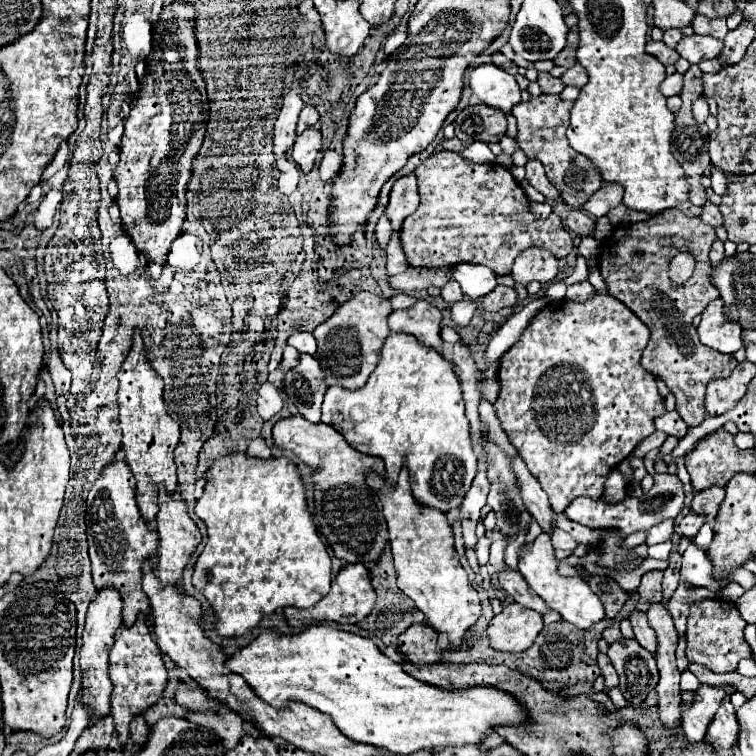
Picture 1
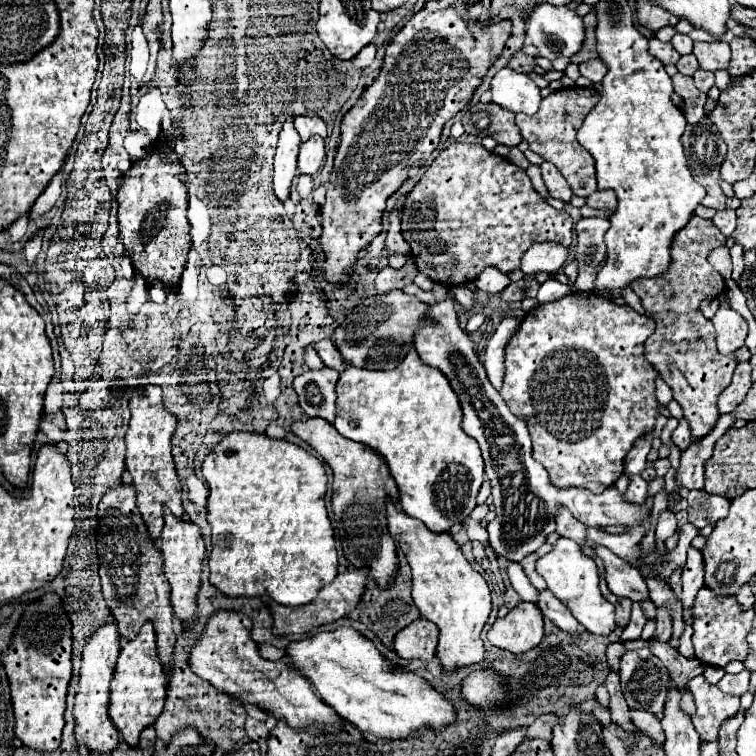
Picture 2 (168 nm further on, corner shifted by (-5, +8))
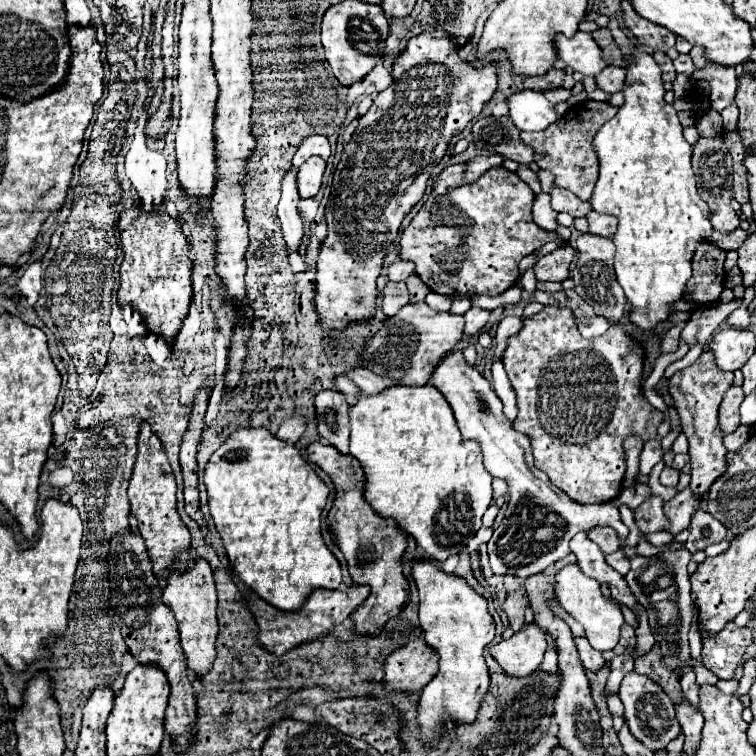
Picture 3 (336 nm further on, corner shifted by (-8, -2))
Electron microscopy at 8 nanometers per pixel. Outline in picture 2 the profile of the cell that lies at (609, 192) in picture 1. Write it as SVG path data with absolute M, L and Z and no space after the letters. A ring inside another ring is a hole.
M596 190L592 196L586 198L586 204L592 208L614 210L616 208L616 192L614 190Z

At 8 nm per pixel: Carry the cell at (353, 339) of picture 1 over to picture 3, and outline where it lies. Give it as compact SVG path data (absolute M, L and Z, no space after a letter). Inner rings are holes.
M425 302L407 304L405 308L401 308L401 312L403 322L385 324L375 338L367 340L361 364L375 374L389 376L405 386L431 384L431 372L435 372L435 364L439 364L441 356L447 356L447 352L453 352L459 344L465 320L463 316L451 312L437 312Z

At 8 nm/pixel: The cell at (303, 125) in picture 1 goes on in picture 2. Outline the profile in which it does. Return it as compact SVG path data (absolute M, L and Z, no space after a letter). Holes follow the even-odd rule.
M296 116L294 126L296 126L302 142L308 140L312 134L320 134L322 138L326 136L326 124L320 116Z

